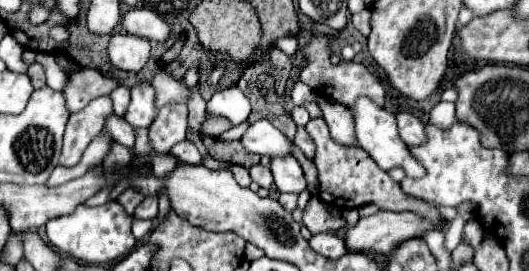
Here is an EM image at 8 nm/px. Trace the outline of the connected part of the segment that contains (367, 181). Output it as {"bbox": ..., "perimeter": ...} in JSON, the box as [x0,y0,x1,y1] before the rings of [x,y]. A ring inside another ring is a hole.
{"bbox":[308,117,446,231],"perimeter":[[[322,117],[318,119],[310,119],[308,121],[308,135],[312,137],[314,145],[316,145],[316,155],[314,155],[314,165],[318,169],[318,183],[320,183],[320,199],[326,205],[338,205],[338,207],[346,207],[346,209],[354,209],[354,207],[362,207],[368,203],[378,205],[380,209],[388,209],[388,211],[410,211],[416,213],[424,219],[434,221],[442,231],[446,229],[446,225],[442,223],[440,211],[432,205],[428,205],[422,199],[410,197],[402,191],[402,187],[390,179],[390,175],[380,169],[368,153],[364,153],[362,147],[344,147],[344,145],[336,145],[336,141],[332,141],[332,135],[328,133],[328,125]]]}

